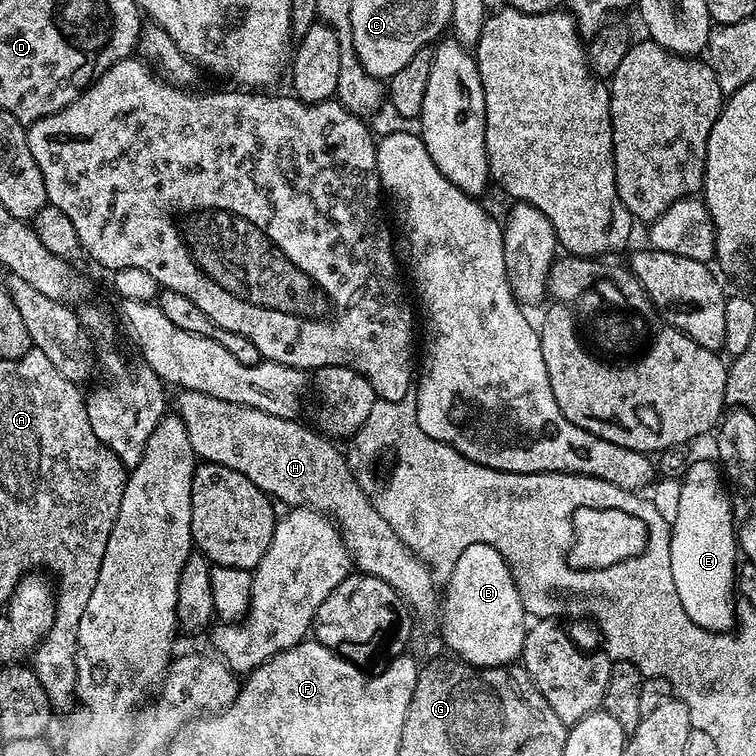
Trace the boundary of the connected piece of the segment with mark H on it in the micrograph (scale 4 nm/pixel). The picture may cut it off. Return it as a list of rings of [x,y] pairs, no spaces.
[[[184,390],[179,394],[178,415],[186,426],[186,434],[190,434],[190,446],[201,461],[246,474],[273,501],[281,500],[287,506],[311,506],[334,518],[346,530],[348,550],[363,575],[382,578],[420,616],[430,615],[435,608],[437,611],[438,584],[436,588],[433,569],[401,540],[382,518],[379,507],[368,501],[363,486],[329,437],[316,430],[311,432],[299,419],[278,418],[201,392]]]

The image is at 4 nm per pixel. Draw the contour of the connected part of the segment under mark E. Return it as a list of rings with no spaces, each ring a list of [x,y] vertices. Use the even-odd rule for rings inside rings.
[[[693,459],[682,477],[676,520],[670,524],[671,573],[682,610],[690,614],[692,622],[711,632],[732,632],[737,625],[735,577],[740,551],[733,501],[727,491],[717,461]]]

